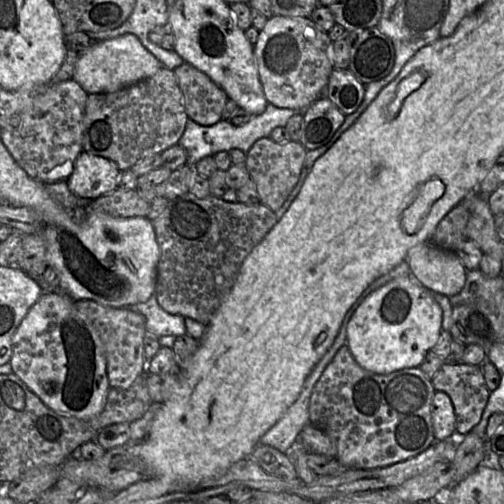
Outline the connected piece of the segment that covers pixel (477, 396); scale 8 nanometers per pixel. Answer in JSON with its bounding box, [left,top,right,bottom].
[431,363,490,435]

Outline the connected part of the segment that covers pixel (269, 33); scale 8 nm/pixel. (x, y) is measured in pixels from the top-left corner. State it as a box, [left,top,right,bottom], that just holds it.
[254,15,334,112]

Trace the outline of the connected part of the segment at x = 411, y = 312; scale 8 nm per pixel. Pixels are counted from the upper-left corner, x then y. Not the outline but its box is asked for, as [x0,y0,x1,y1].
[346,277,442,375]

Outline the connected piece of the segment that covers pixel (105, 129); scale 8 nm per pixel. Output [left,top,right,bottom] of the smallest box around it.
[83,67,187,171]

